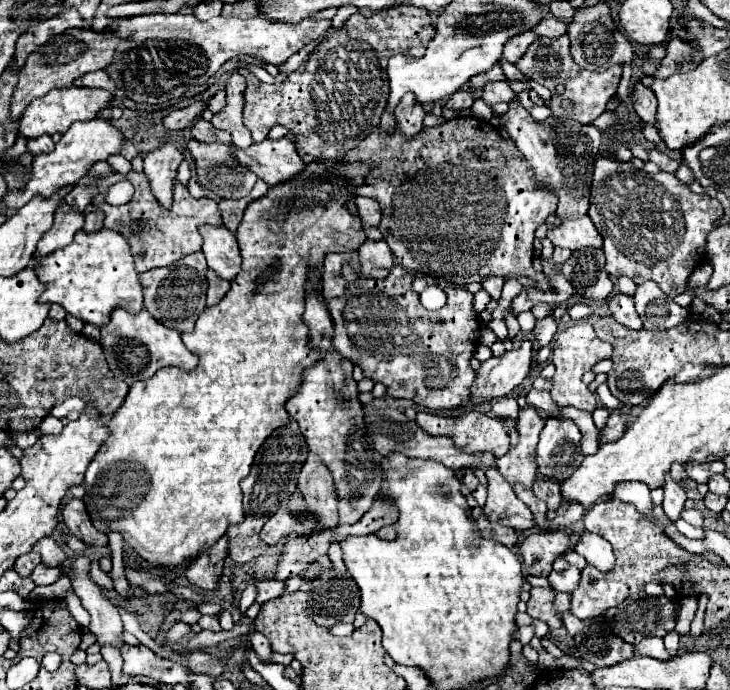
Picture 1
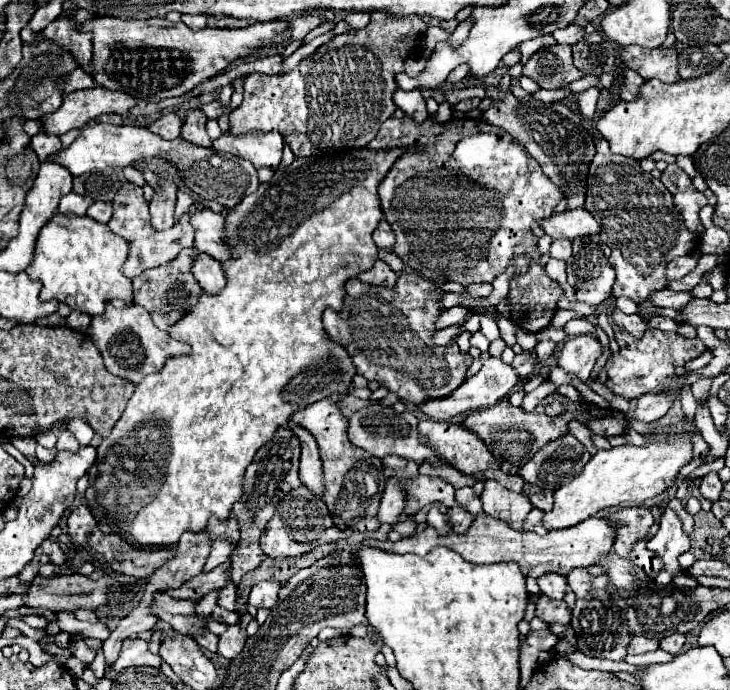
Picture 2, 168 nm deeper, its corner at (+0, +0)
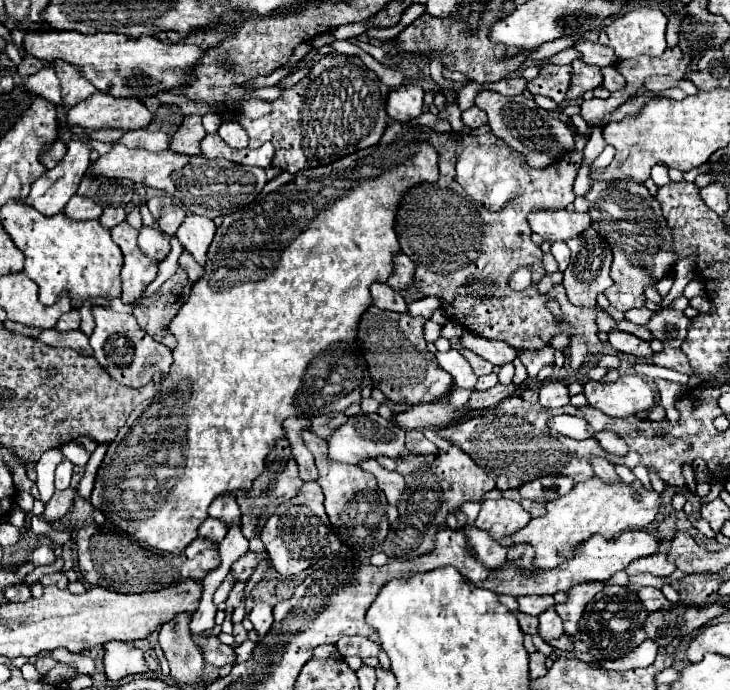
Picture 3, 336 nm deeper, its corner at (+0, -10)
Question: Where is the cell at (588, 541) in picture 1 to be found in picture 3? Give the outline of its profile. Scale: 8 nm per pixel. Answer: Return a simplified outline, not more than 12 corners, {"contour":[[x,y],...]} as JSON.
{"contour":[[642,586],[636,590],[646,610],[672,606],[660,590]]}

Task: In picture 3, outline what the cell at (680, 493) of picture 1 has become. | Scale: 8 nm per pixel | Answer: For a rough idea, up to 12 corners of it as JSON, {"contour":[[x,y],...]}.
{"contour":[[656,552],[636,558],[626,574],[648,572],[654,576],[670,576],[676,564],[668,554]]}

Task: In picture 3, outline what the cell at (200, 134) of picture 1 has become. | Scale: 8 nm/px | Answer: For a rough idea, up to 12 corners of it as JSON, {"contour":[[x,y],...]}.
{"contour":[[190,114],[170,140],[178,154],[198,156],[206,136],[202,116]]}

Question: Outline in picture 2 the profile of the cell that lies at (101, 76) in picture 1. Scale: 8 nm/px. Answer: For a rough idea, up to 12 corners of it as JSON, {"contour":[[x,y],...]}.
{"contour":[[80,68],[58,88],[64,94],[92,88],[94,78]]}

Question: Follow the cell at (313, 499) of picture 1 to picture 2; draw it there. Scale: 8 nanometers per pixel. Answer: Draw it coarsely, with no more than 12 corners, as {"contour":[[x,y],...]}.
{"contour":[[288,424],[300,440],[300,478],[322,496],[322,460],[314,436]]}

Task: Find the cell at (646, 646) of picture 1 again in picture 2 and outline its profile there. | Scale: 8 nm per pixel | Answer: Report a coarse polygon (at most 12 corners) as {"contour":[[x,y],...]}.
{"contour":[[634,636],[628,654],[644,654],[658,648],[656,640]]}

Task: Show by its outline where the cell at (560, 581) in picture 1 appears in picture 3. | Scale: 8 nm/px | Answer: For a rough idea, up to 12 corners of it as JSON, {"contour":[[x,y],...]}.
{"contour":[[522,596],[520,612],[538,616],[556,606],[554,596]]}

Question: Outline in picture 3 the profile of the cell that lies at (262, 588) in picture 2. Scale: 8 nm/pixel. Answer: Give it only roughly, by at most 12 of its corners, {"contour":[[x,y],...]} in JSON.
{"contour":[[258,602],[248,614],[262,638],[272,626],[272,606]]}

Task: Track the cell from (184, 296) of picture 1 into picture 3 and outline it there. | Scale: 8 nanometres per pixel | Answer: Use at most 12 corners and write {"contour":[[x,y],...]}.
{"contour":[[178,268],[132,314],[156,342],[188,300],[192,282]]}

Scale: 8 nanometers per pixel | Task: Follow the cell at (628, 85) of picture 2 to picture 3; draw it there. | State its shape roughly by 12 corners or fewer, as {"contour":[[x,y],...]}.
{"contour":[[614,66],[602,68],[608,92],[626,88],[624,76]]}

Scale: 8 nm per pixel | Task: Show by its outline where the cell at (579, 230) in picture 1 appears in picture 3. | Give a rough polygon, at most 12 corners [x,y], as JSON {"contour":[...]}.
{"contour":[[530,212],[532,232],[546,242],[570,240],[590,226],[588,214]]}

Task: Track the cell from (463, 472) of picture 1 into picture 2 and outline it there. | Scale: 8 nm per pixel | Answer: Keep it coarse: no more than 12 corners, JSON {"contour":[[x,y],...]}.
{"contour":[[472,488],[456,490],[456,502],[474,518],[482,512]]}

